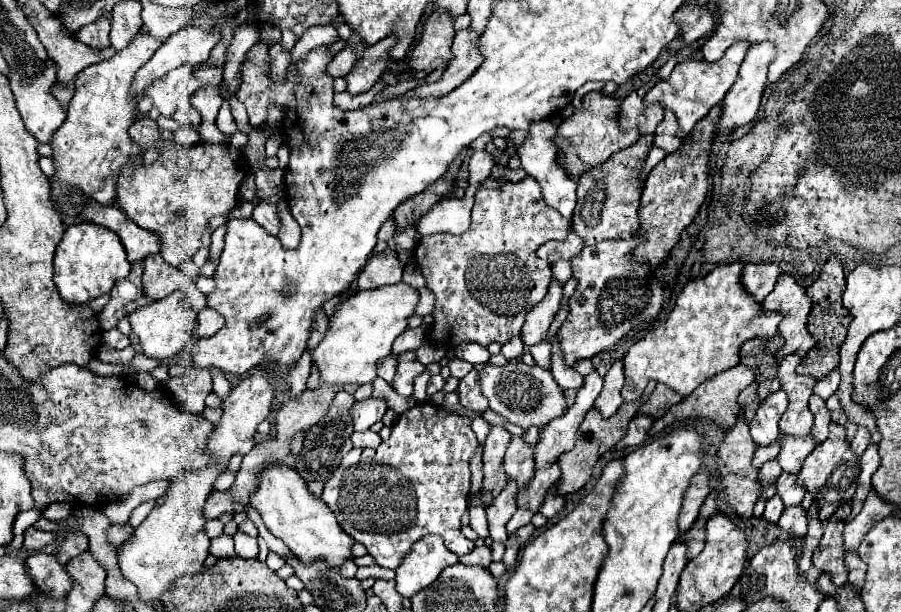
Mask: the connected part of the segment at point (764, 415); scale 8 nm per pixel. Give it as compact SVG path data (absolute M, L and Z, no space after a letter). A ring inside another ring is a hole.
M783 389L771 393L759 407L757 413L753 417L753 421L749 423L749 431L751 437L757 445L771 445L773 441L779 439L781 431L777 427L783 411L787 407L787 395Z

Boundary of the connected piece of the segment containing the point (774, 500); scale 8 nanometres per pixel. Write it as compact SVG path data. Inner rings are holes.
M771 497L769 501L767 501L767 505L765 505L765 511L763 511L763 517L765 517L765 521L769 521L769 523L777 523L779 521L779 517L781 517L781 513L783 513L783 503L781 503L781 497Z

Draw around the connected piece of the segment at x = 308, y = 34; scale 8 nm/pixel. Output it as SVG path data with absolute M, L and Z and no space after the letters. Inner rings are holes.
M319 25L319 27L311 27L309 31L305 31L305 35L295 43L295 47L291 49L291 62L296 64L303 60L307 53L313 47L321 47L321 45L331 45L337 41L337 29L335 25Z

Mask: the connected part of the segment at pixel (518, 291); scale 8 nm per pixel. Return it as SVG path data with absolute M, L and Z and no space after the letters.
M529 175L519 183L505 183L499 189L479 187L471 211L471 227L465 233L425 235L415 247L415 263L427 281L427 289L435 295L429 339L449 347L457 347L463 341L475 341L487 347L489 343L505 345L513 337L519 337L525 315L531 307L543 301L551 283L551 265L539 259L535 251L547 241L564 241L571 229L569 219L547 207L547 203L541 199L537 181Z

